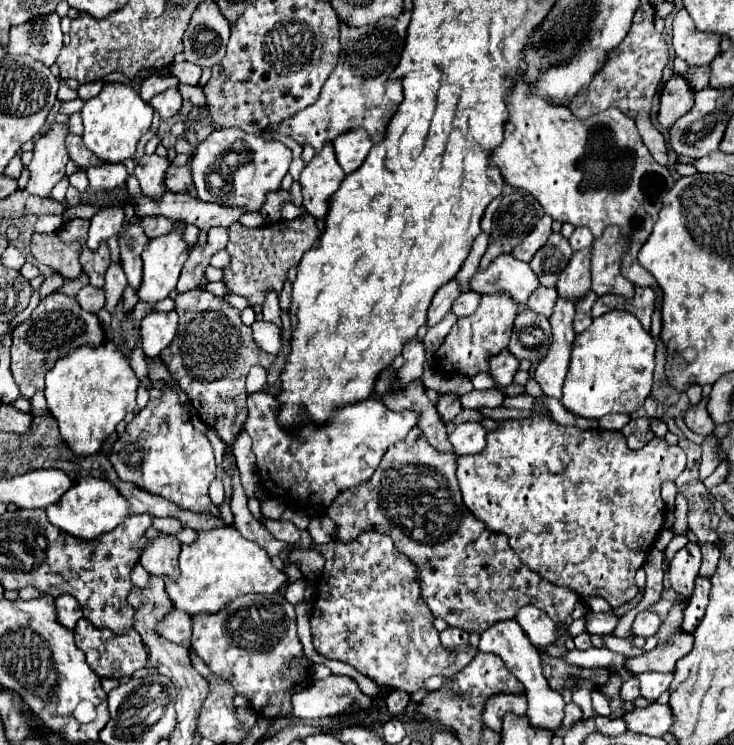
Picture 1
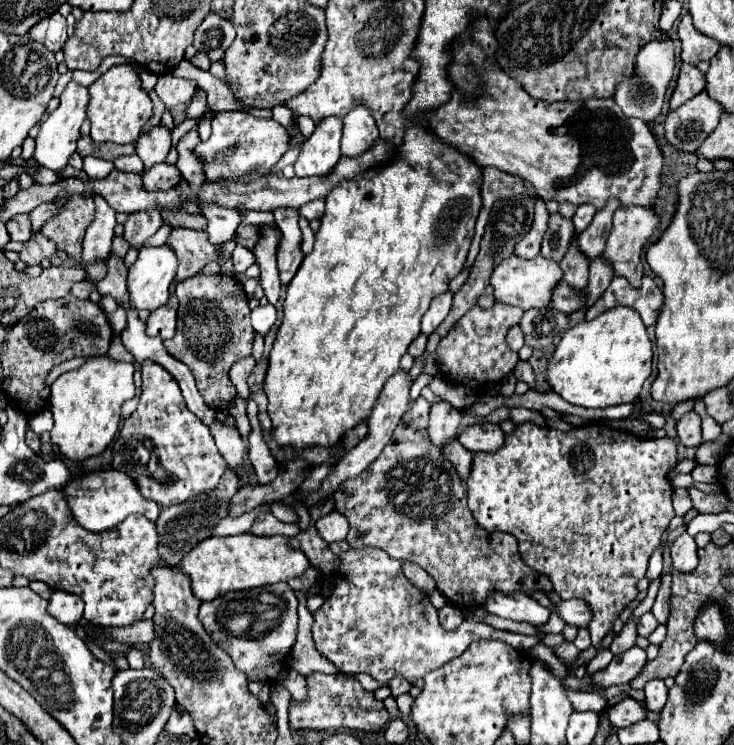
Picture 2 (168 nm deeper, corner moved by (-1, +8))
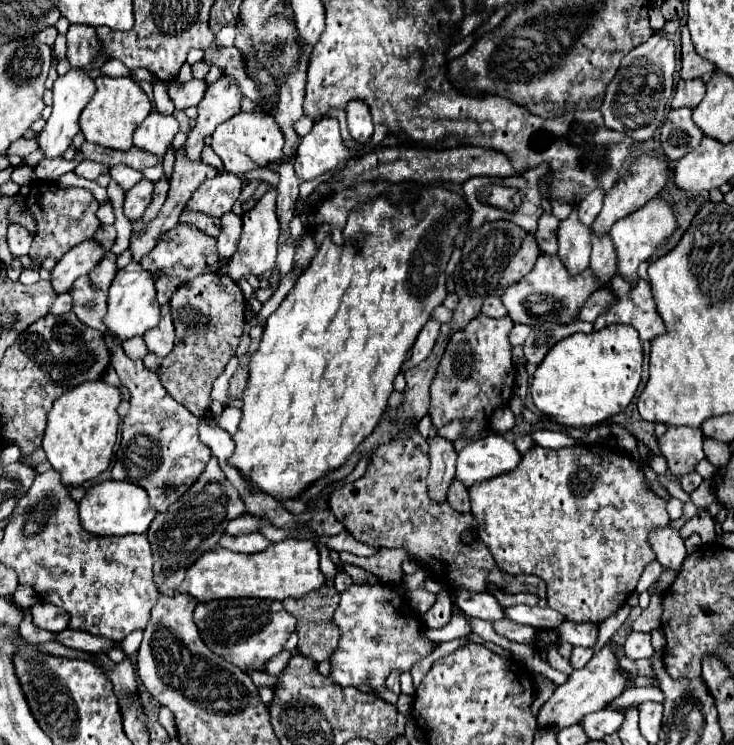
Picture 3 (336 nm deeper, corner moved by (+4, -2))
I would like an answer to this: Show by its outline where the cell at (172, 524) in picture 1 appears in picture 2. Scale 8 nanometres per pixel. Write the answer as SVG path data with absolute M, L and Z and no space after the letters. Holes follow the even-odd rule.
M98 470L98 472L90 472L82 478L74 478L66 484L64 496L66 496L66 504L68 504L74 520L90 532L110 530L130 514L144 514L152 522L156 522L160 516L160 506L156 502L144 500L144 496L140 496L138 486L132 482L132 478L118 470ZM92 478L100 478L102 480L100 486L94 486Z

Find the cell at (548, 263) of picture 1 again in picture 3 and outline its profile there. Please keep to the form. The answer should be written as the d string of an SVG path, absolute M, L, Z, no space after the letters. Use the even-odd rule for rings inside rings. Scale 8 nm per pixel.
M543 214L539 218L539 228L535 232L535 240L543 254L557 254L557 226L559 220L553 214Z

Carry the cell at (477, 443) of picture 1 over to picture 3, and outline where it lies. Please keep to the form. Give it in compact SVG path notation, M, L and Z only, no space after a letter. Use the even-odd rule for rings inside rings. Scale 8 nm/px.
M489 434L485 438L471 440L457 458L455 478L471 488L477 482L507 474L521 462L521 452L501 434Z

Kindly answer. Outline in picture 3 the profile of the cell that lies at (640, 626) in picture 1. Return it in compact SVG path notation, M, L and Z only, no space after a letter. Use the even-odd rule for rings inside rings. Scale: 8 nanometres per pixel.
M631 632L627 642L625 642L625 656L631 660L637 658L651 658L653 656L653 646L651 646L651 636L643 632Z

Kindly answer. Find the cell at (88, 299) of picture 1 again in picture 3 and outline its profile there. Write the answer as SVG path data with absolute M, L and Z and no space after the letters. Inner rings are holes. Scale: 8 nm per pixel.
M59 294L57 298L55 298L55 302L51 304L51 314L67 314L71 310L71 294Z

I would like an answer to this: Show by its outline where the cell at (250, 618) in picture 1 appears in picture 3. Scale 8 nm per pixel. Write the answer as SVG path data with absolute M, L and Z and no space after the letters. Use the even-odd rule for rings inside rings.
M229 598L215 602L197 602L193 620L199 628L203 642L221 658L237 664L241 670L257 668L277 656L283 644L295 630L295 618L285 612L281 602L257 600L257 598Z

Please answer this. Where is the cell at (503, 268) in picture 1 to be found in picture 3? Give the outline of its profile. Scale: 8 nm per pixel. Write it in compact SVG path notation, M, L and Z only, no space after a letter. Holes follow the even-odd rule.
M541 254L537 258L533 270L523 280L519 280L517 284L509 286L503 292L501 302L509 310L511 320L519 322L519 324L527 324L527 326L529 324L541 326L545 322L573 324L573 322L577 322L577 312L581 310L583 302L599 288L601 288L601 284L597 282L597 278L593 278L591 268L587 268L579 274L569 274L569 270L561 264L561 260L557 256Z

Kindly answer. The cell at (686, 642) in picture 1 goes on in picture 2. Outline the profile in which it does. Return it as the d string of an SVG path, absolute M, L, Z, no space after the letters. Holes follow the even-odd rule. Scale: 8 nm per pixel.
M632 646L622 656L614 656L614 660L608 664L604 672L594 674L592 682L600 688L608 688L612 684L628 684L646 662L646 650L642 650L640 646Z

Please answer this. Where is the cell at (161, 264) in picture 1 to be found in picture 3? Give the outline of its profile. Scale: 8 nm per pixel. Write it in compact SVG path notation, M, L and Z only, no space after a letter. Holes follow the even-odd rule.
M129 266L117 270L115 282L111 282L111 288L109 288L109 310L103 322L107 330L113 332L113 336L119 338L121 342L133 336L143 336L145 330L151 330L153 326L157 326L159 324L159 304L155 296L155 278L143 270L135 270L135 268L129 270Z

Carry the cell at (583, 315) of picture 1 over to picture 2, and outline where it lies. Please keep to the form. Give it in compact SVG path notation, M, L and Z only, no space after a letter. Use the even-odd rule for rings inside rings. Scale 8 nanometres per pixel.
M596 258L590 262L590 276L588 276L588 288L586 288L590 300L588 300L586 308L590 308L602 296L602 292L606 290L606 286L610 284L612 278L614 278L612 268L602 258Z

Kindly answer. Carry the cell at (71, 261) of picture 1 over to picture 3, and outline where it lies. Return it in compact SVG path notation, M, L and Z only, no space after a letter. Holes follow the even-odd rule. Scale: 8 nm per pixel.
M31 184L31 190L25 198L25 206L35 220L35 240L31 246L29 256L37 260L53 258L59 260L67 250L73 246L93 238L95 230L99 228L99 220L95 216L99 202L89 190L83 188L59 188L57 184Z

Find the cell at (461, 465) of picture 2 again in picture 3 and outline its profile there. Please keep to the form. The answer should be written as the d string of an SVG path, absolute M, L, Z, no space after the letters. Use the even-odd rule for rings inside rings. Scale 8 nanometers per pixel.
M457 480L451 484L451 490L449 490L449 494L447 494L447 502L449 502L449 506L451 506L455 512L461 512L461 514L471 512L469 492L467 492L467 488L465 488L461 482L457 482Z

